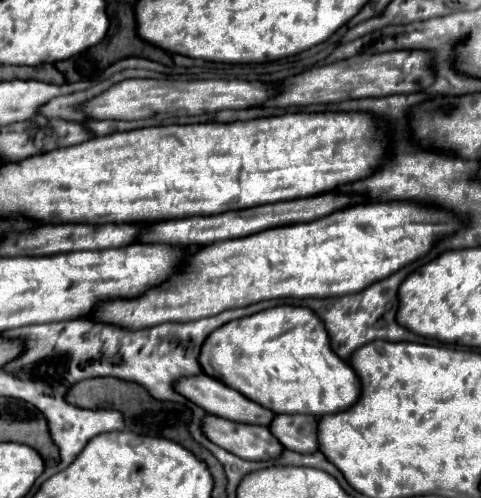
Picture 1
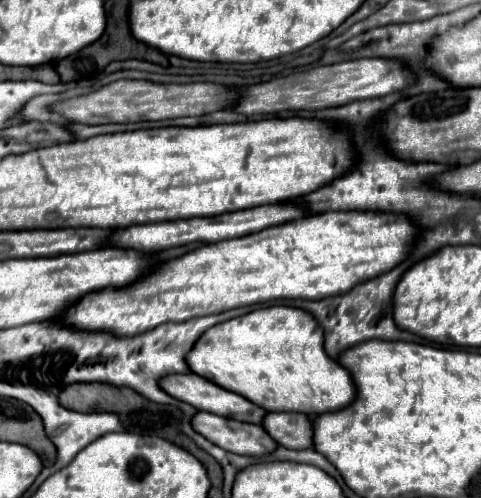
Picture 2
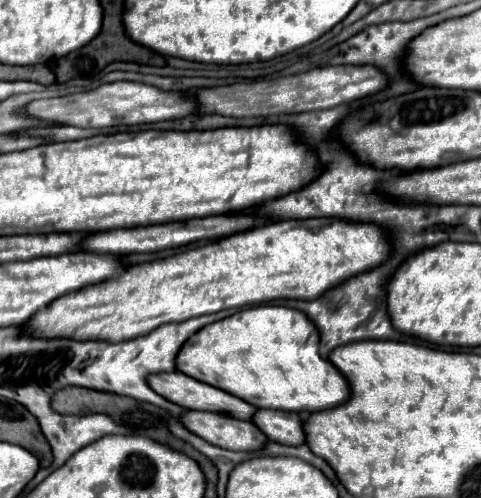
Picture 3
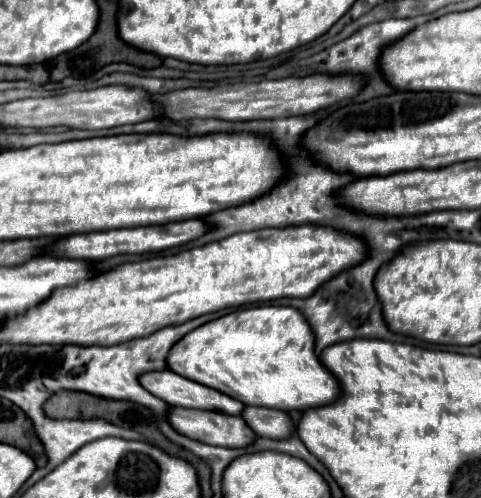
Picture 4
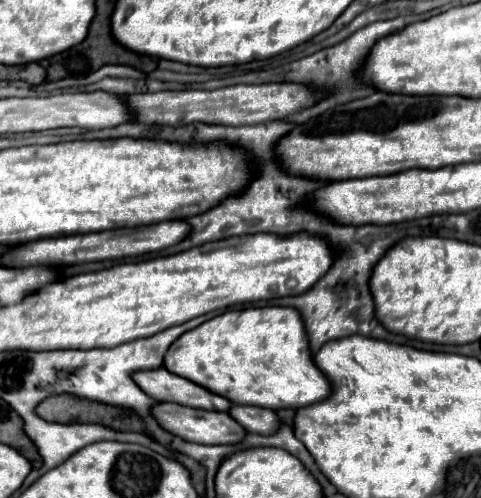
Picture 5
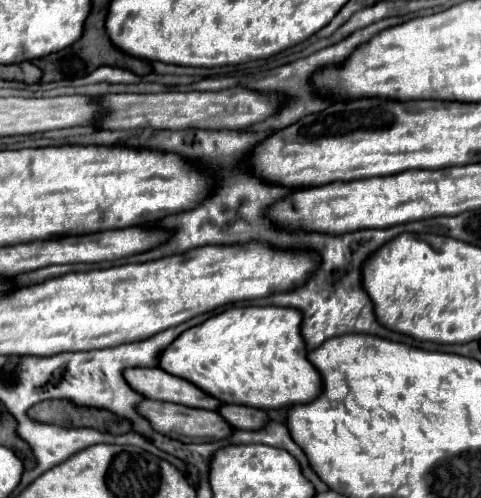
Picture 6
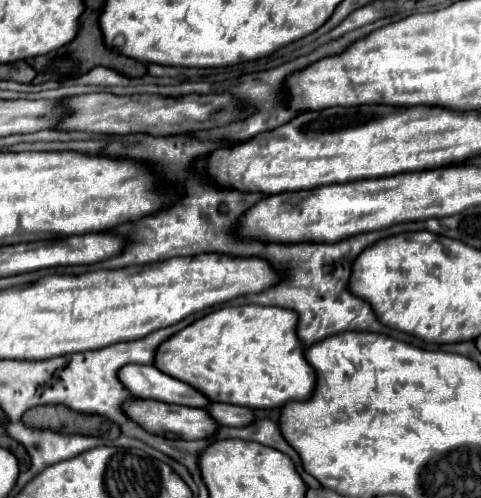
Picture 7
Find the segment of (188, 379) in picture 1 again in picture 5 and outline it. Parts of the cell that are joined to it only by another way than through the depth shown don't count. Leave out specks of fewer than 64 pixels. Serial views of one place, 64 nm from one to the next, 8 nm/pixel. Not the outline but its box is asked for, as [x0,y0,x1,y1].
[132,368,232,412]

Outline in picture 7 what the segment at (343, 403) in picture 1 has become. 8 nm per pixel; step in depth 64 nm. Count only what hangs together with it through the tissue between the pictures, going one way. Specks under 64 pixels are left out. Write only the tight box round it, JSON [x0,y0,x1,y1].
[154,304,316,408]

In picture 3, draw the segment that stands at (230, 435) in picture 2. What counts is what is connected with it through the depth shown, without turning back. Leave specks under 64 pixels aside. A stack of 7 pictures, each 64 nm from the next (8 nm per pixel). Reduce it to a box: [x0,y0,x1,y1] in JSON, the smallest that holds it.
[178,410,266,450]

